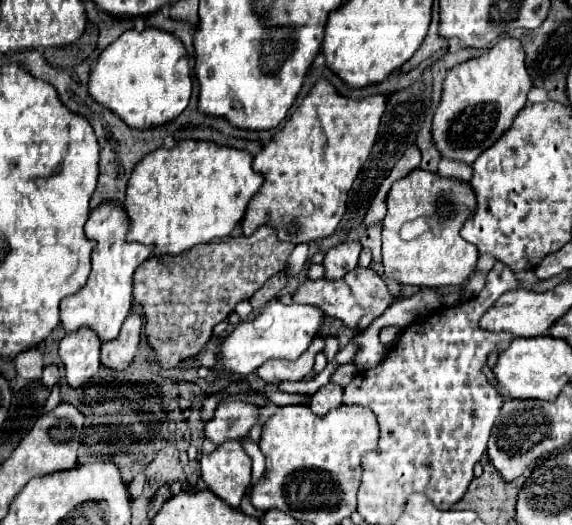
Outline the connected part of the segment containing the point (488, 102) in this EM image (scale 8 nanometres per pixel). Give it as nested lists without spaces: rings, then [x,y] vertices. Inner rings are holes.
[[[501,38],[485,54],[451,68],[445,76],[441,104],[433,118],[433,140],[437,144],[437,150],[443,152],[441,156],[473,164],[483,150],[487,150],[493,142],[501,138],[503,132],[509,130],[515,116],[525,108],[527,94],[531,88],[533,88],[533,80],[525,66],[525,50],[517,38]]]

